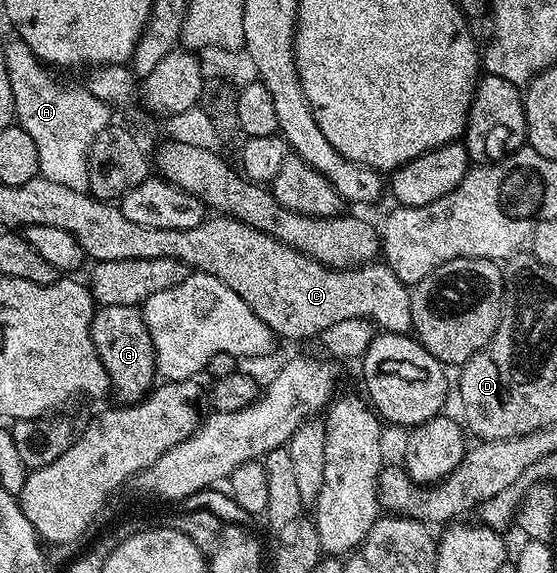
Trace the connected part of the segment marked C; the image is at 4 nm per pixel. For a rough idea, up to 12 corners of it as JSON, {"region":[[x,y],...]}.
{"region":[[89,194],[99,261],[216,276],[276,337],[412,331],[386,263],[340,270],[222,214],[141,226]]}

